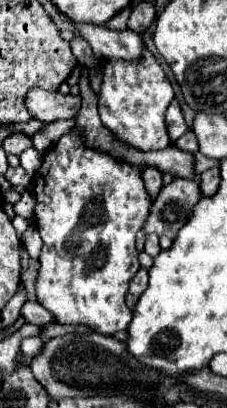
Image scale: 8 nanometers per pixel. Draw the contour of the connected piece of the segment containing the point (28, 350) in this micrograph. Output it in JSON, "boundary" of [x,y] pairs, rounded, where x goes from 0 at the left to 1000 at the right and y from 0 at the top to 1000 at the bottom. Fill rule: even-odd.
{"boundary":[[[101,828],[93,833],[93,863],[119,877],[145,877],[172,868],[172,858],[189,853],[189,833],[181,828]]]}

